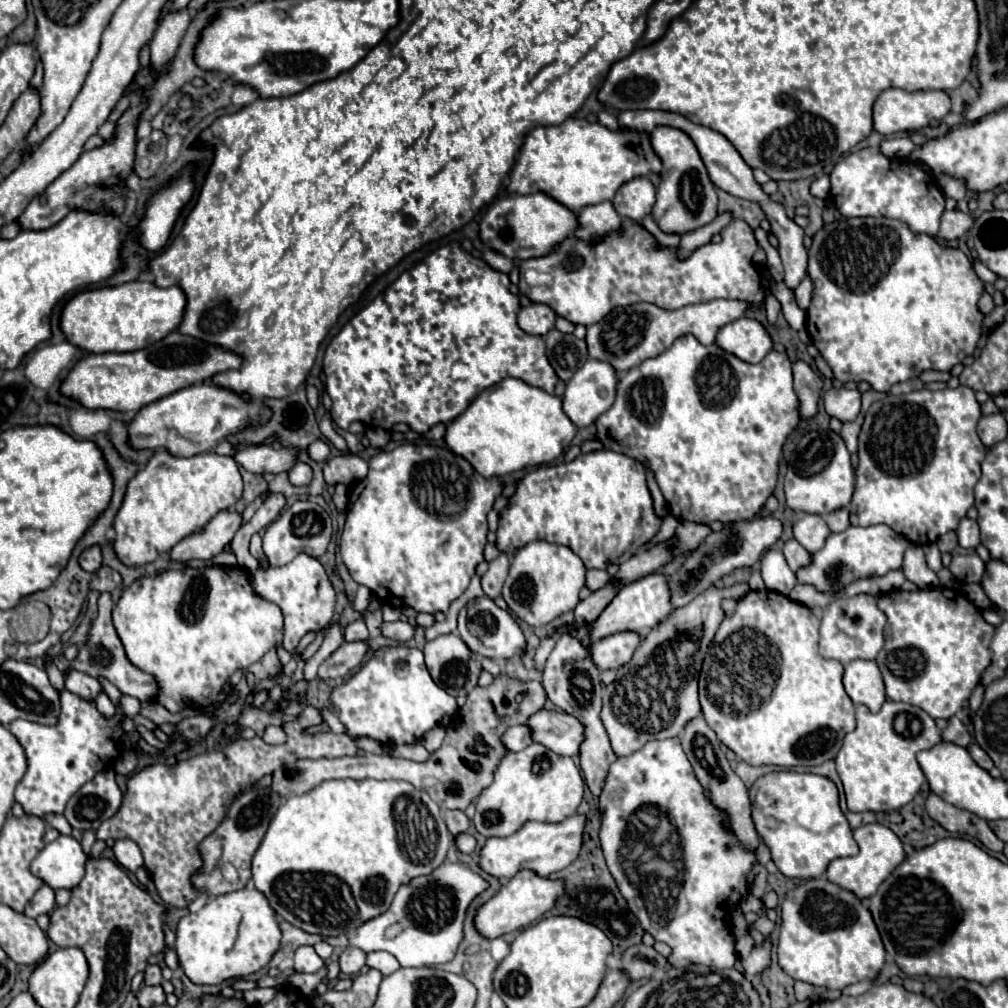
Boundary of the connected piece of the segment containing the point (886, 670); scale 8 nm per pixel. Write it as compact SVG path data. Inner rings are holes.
M932 588L932 590L916 590L916 592L894 590L894 592L886 594L886 596L882 596L882 598L878 600L878 606L886 612L886 616L888 616L888 630L890 630L890 634L886 634L886 644L884 644L884 648L882 648L880 654L876 656L876 664L878 664L878 668L880 668L882 676L884 676L886 696L888 696L890 700L894 700L894 702L908 702L908 704L914 704L914 706L922 708L924 712L928 712L932 718L950 718L950 716L954 716L954 714L968 702L972 690L978 686L978 682L980 682L980 678L982 678L982 672L990 666L990 660L992 660L990 640L992 640L992 636L994 636L996 626L990 626L990 624L982 618L982 612L980 612L972 602L968 602L966 596L960 596L960 594L956 594L956 592L948 590L948 588Z

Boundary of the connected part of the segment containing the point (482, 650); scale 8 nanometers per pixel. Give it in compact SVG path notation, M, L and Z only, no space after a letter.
M488 596L476 598L466 606L466 622L464 622L462 632L468 634L462 638L466 640L466 644L472 652L482 654L492 660L506 662L512 658L520 658L526 652L526 638L524 638L520 624L516 622L516 618L508 610L498 608Z

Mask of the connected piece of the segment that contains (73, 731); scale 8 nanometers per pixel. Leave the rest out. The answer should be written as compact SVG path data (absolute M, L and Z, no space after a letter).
M60 690L60 716L58 724L38 724L30 720L14 720L10 732L20 740L26 750L28 770L16 786L16 802L22 804L26 814L44 816L48 812L62 814L70 796L74 796L96 772L102 772L112 760L118 758L122 738L122 712L106 718L98 712L94 700Z

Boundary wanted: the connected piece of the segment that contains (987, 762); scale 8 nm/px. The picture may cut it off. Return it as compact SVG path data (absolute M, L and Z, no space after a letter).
M970 744L968 746L968 752L970 752L970 756L974 758L974 762L980 766L980 768L984 768L984 770L990 770L994 764L992 764L992 760L990 760L990 756L978 746L978 744Z

